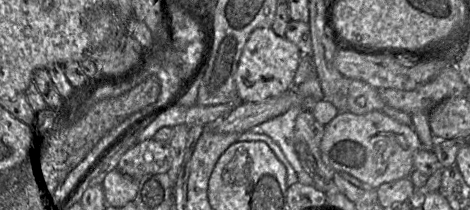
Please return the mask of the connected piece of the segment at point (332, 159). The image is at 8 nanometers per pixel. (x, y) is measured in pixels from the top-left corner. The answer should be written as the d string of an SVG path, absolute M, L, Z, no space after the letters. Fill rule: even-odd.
M378 111L363 115L339 112L324 126L320 144L321 156L327 165L336 172L344 172L355 177L371 189L409 178L414 170L414 154L421 148L421 142L411 127L398 123Z

